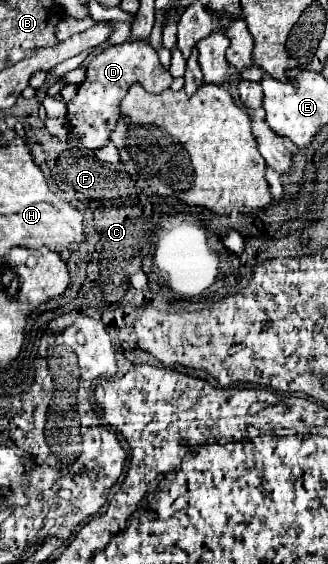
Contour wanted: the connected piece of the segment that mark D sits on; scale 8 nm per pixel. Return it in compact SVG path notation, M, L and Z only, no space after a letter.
M148 40L124 42L118 46L104 48L96 58L88 64L86 80L78 86L78 94L72 102L68 102L68 126L70 132L78 138L80 148L84 150L100 150L110 142L110 134L114 132L118 120L124 116L120 112L120 102L126 96L132 84L142 84L148 92L164 92L172 84L170 72L160 64L156 50Z

